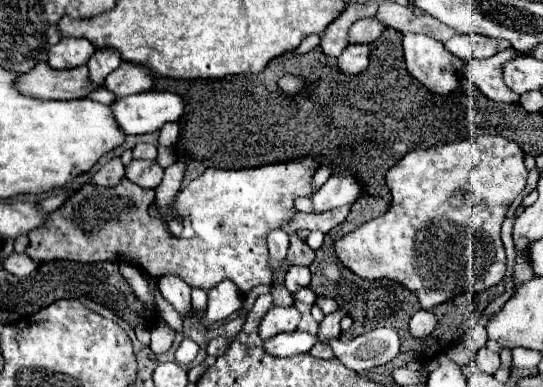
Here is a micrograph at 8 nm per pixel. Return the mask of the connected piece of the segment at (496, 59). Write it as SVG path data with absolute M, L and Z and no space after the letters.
M504 50L488 60L472 60L468 62L470 66L470 78L472 82L480 88L480 92L492 100L500 102L518 102L518 94L514 94L510 88L506 88L502 80L502 64L520 56L516 50Z

